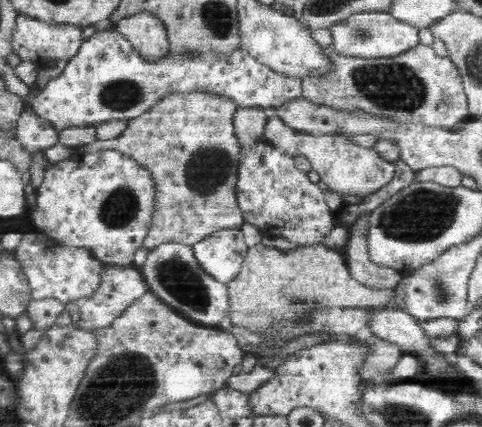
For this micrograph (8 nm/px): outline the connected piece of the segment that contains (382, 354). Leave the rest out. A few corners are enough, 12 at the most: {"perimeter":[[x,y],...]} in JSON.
{"perimeter":[[374,336],[370,355],[361,367],[370,385],[389,386],[387,373],[399,363],[403,351]]}

